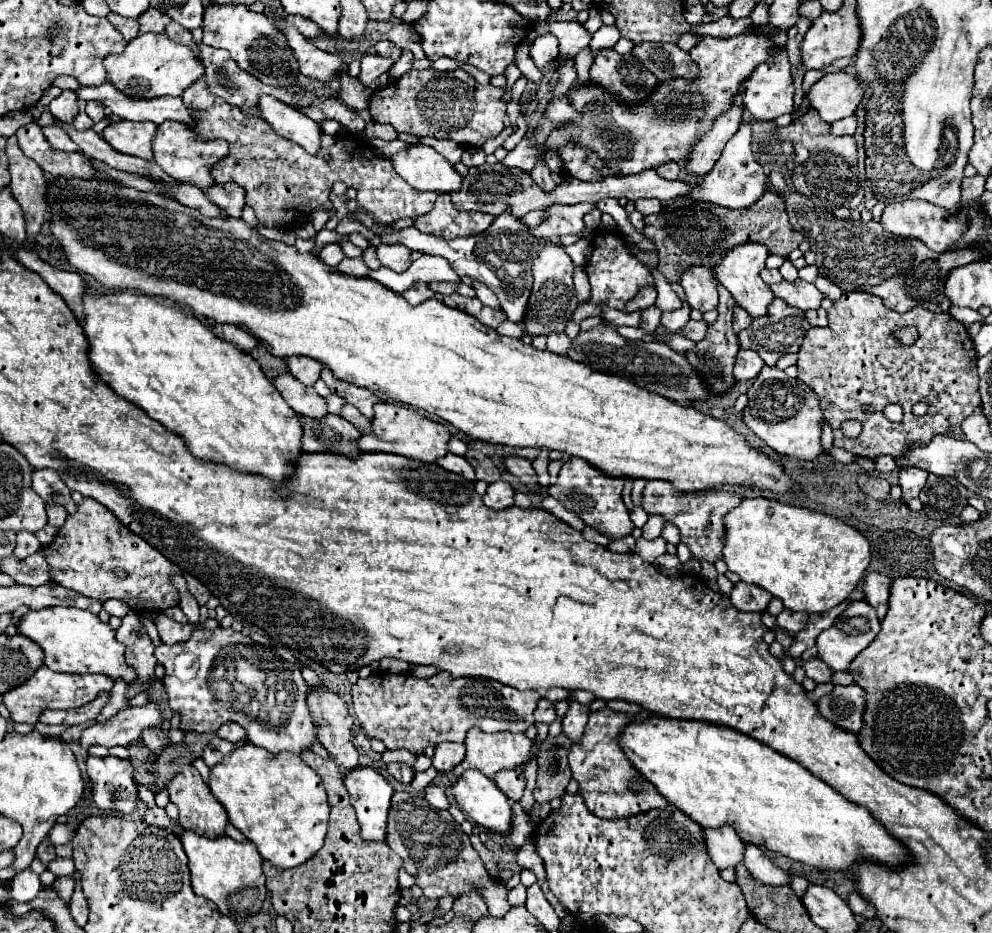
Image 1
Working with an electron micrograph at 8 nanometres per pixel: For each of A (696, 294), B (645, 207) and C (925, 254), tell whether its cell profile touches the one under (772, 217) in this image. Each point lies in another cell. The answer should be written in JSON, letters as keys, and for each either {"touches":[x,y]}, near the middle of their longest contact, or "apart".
{"A":{"touches":[693,265]},"B":{"touches":[655,213]},"C":{"touches":[787,213]}}

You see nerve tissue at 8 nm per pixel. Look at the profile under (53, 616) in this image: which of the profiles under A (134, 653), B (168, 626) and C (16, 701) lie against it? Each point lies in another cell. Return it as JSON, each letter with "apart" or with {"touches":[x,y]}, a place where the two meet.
{"A":{"touches":[124,656]},"B":"apart","C":{"touches":[78,673]}}

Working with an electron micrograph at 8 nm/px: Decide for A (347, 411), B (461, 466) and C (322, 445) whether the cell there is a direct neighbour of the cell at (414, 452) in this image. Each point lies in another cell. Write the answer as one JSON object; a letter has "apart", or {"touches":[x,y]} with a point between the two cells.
{"A":{"touches":[371,428]},"B":{"touches":[442,456]},"C":{"touches":[357,442]}}

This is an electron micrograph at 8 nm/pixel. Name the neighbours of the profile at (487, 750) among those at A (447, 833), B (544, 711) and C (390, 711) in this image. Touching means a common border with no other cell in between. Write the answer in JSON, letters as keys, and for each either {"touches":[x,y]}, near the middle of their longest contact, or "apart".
{"A":"apart","B":"apart","C":{"touches":[491,732]}}

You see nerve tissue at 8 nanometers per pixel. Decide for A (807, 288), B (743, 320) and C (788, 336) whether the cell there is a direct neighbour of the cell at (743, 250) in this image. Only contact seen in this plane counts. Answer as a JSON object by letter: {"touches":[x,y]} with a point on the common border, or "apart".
{"A":{"touches":[771,291]},"B":{"touches":[745,310]},"C":{"touches":[767,310]}}

